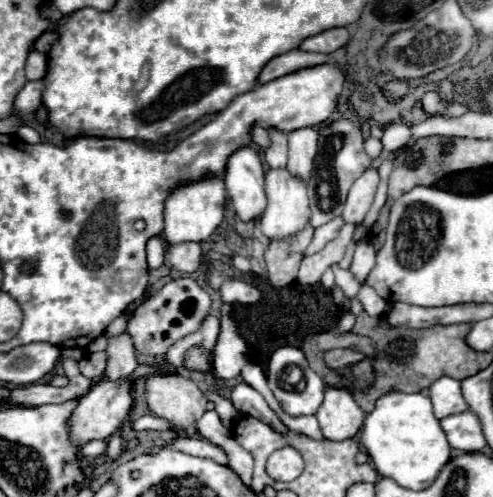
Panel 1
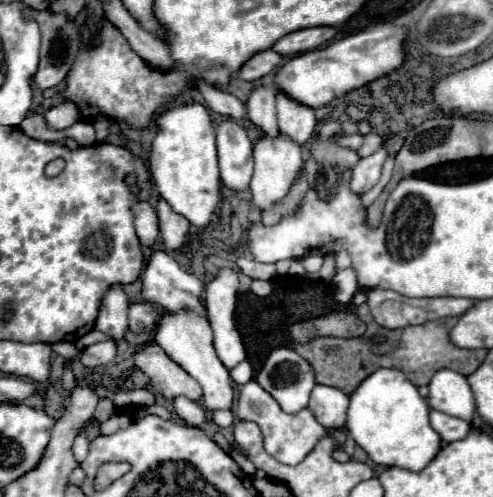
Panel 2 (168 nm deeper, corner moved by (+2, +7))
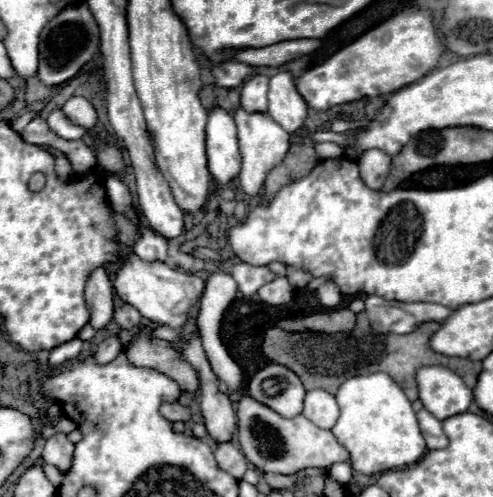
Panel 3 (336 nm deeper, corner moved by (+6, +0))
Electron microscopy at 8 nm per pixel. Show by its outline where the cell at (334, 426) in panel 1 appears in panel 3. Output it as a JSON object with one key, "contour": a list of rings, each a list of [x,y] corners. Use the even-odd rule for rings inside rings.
{"contour":[[[310,390],[304,398],[304,412],[310,422],[318,428],[332,428],[340,416],[336,398],[326,390]]]}

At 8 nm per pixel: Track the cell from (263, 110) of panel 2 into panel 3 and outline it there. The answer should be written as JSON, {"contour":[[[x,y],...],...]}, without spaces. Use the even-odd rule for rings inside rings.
{"contour":[[[262,74],[252,76],[240,88],[240,106],[248,114],[252,112],[266,112],[268,110],[268,78]]]}

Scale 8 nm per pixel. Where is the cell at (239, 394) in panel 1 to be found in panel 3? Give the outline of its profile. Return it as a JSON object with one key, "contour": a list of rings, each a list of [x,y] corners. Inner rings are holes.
{"contour":[[[242,396],[238,402],[238,442],[246,458],[262,472],[292,474],[310,466],[332,466],[334,462],[346,462],[350,458],[348,450],[336,440],[330,430],[316,428],[302,414],[296,418],[282,418],[272,408],[254,400],[252,396]]]}

